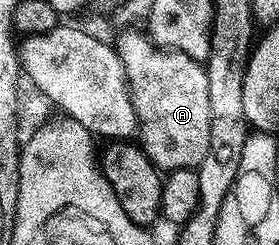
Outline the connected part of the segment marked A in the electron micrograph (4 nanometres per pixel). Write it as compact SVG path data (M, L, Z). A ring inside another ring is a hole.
M138 30L125 31L116 40L118 57L126 71L126 80L130 83L130 96L134 99L134 108L140 123L140 147L154 167L159 170L175 168L197 169L198 163L208 154L208 126L212 119L208 104L208 74L203 61L193 60L180 52L171 52L155 46L149 35Z

